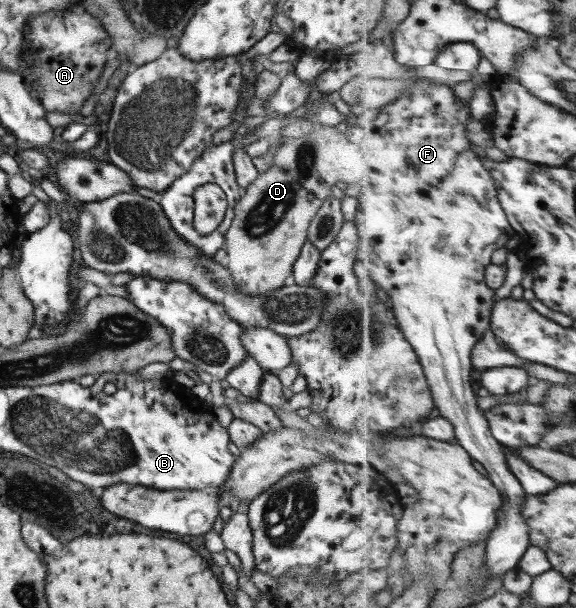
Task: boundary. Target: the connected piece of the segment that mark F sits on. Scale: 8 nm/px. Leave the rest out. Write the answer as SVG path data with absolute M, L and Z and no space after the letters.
M420 79L419 82L414 81L414 83L416 83L416 85L411 90L408 90L405 96L399 97L397 101L385 105L383 109L377 112L370 113L357 102L354 103L351 109L351 112L355 116L354 137L360 157L365 159L370 157L373 166L371 177L369 175L360 176L360 179L348 190L348 214L355 224L355 229L357 230L356 234L359 238L359 251L355 253L354 263L357 268L361 268L362 279L369 279L369 276L373 277L374 283L377 284L378 289L381 289L384 297L388 299L395 310L395 315L397 316L397 320L399 320L399 324L401 324L404 335L409 340L409 343L413 345L413 348L416 349L417 355L420 357L420 362L424 366L424 372L428 377L429 385L432 388L432 395L440 415L443 418L449 419L454 425L456 433L455 441L464 446L464 448L472 454L473 459L477 460L485 467L488 476L492 479L493 483L495 483L497 489L501 489L501 493L505 496L505 505L501 508L499 525L492 531L492 537L486 545L489 569L487 579L498 577L498 579L503 581L505 575L508 575L513 569L519 567L520 561L524 558L524 554L528 552L529 547L533 544L532 529L530 529L528 521L525 520L524 513L521 512L523 503L525 503L525 488L523 488L523 484L521 484L519 478L513 474L512 469L509 468L508 454L504 451L505 445L496 437L493 437L492 426L489 425L488 418L485 417L485 411L477 407L476 386L473 380L471 380L471 370L474 369L472 364L473 352L476 349L476 345L483 339L485 331L487 331L492 324L492 311L496 303L493 301L493 299L495 299L495 290L487 285L486 269L488 265L491 265L491 255L493 255L493 251L497 251L497 249L501 249L501 247L506 247L511 237L513 237L517 231L513 229L513 226L508 220L508 214L504 206L501 205L496 179L492 176L492 172L482 159L473 151L473 143L467 139L465 126L469 120L473 119L470 106L461 103L460 99L457 98L452 91L452 85L435 85L428 79Z

